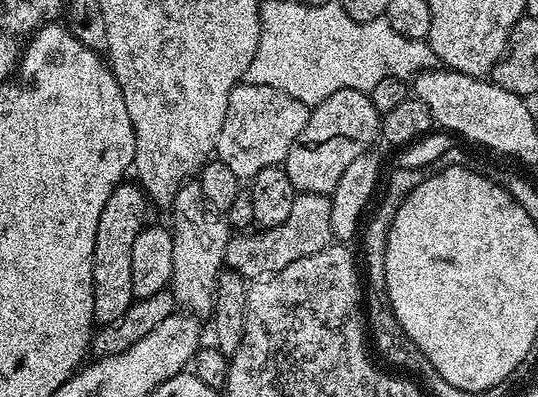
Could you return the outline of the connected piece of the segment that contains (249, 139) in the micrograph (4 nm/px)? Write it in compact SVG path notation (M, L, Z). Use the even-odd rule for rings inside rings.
M241 81L230 93L222 133L218 133L215 158L220 159L242 181L251 180L262 169L283 164L290 153L290 145L306 129L310 107L288 93L268 85Z

